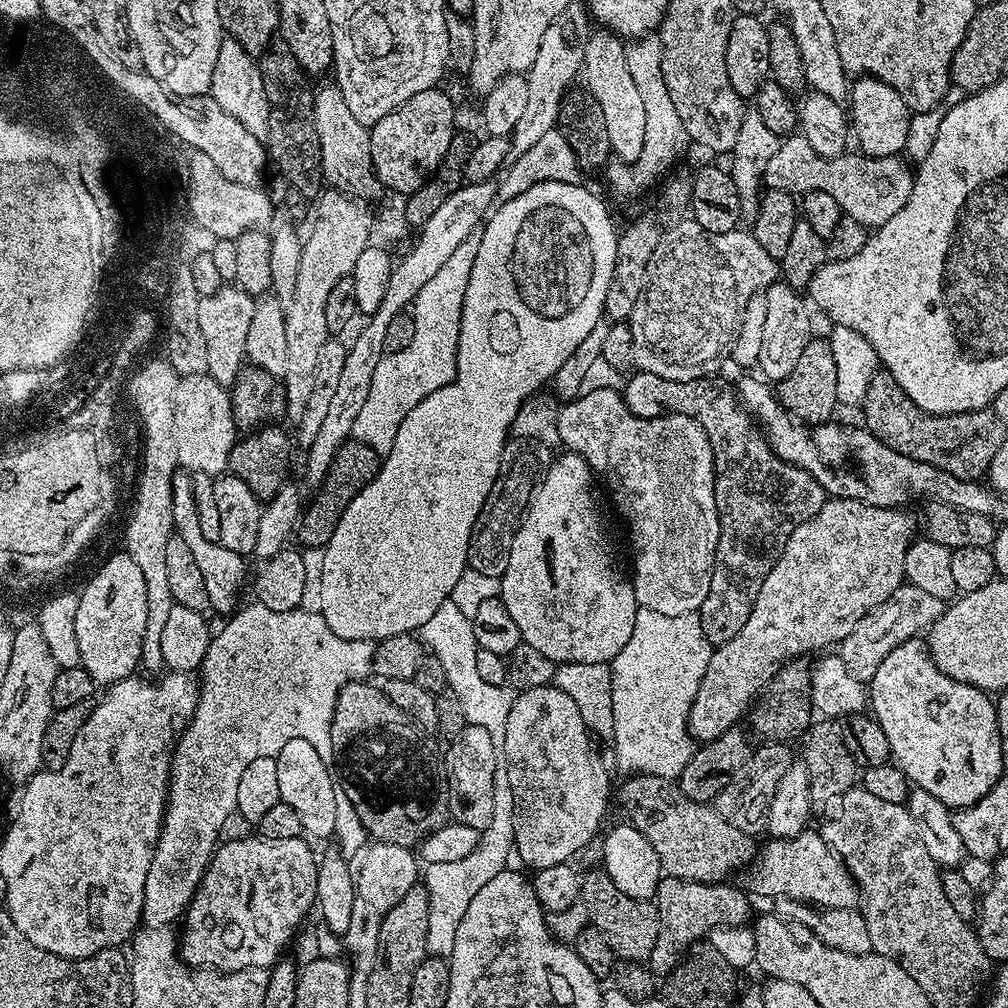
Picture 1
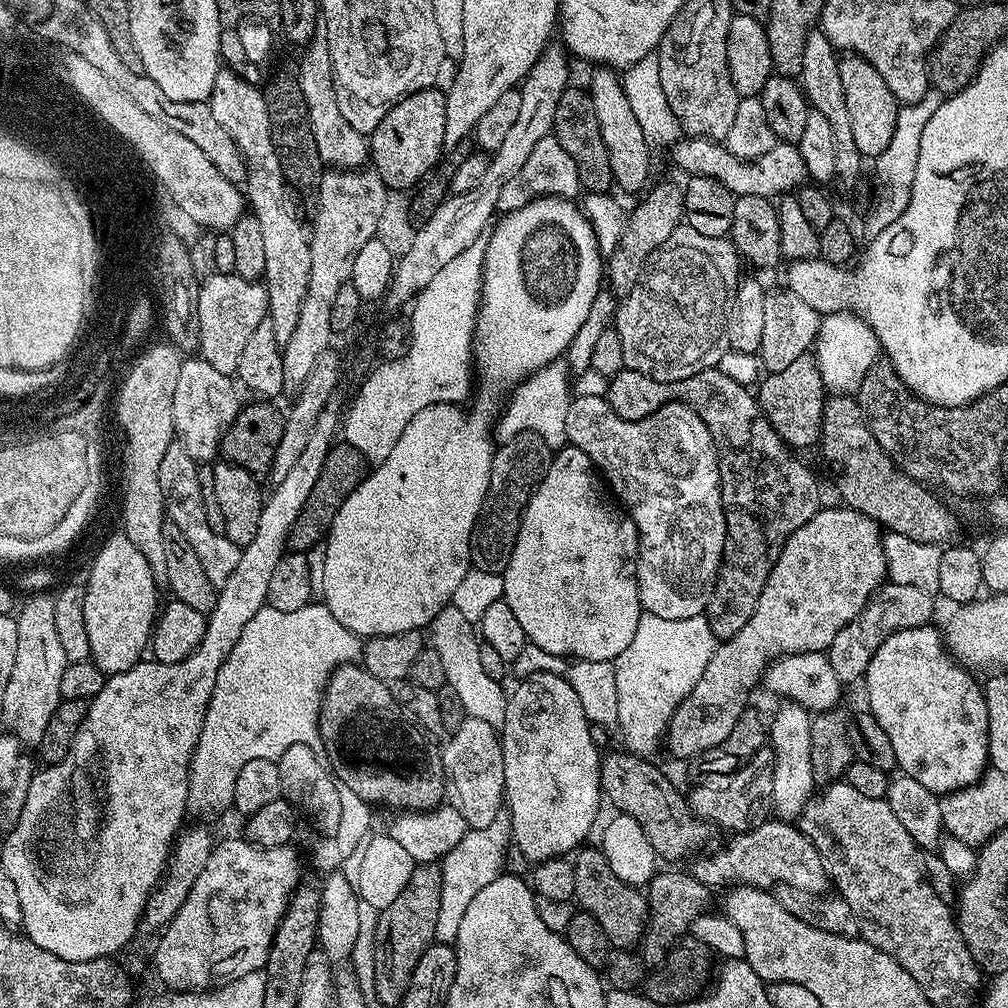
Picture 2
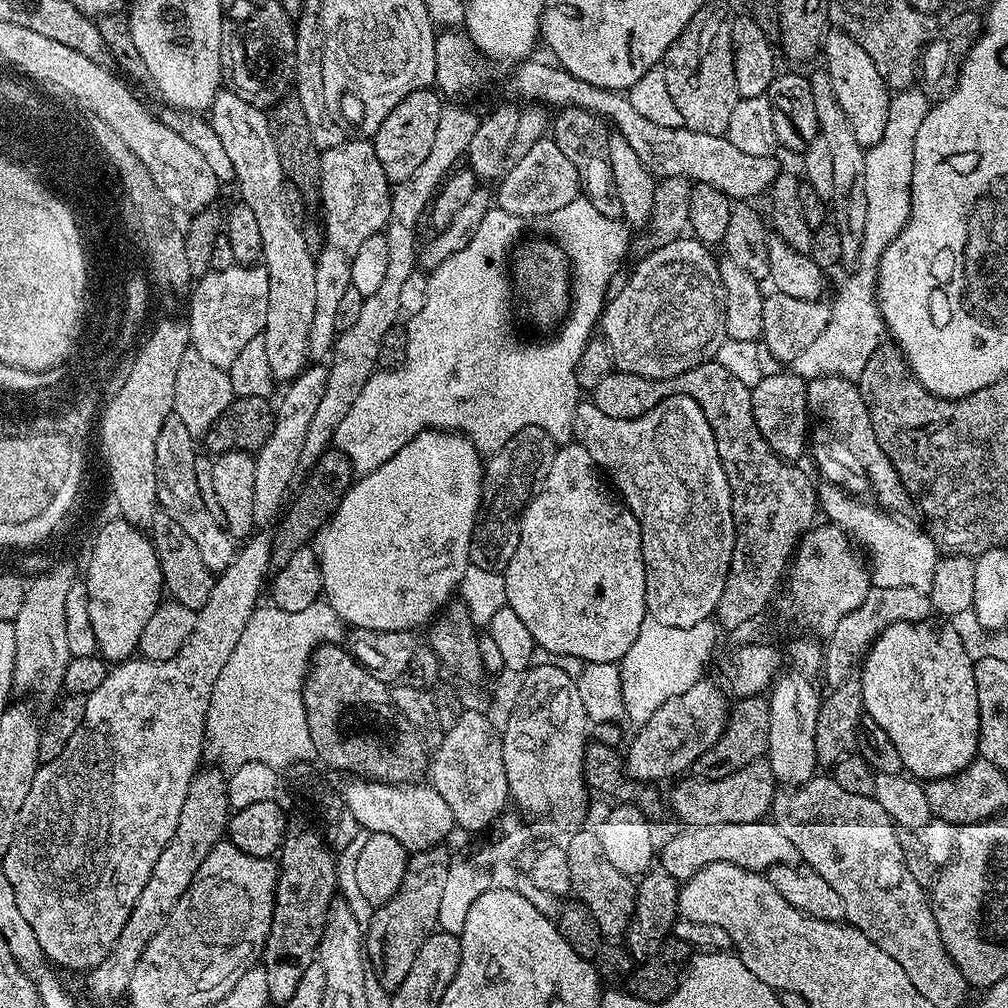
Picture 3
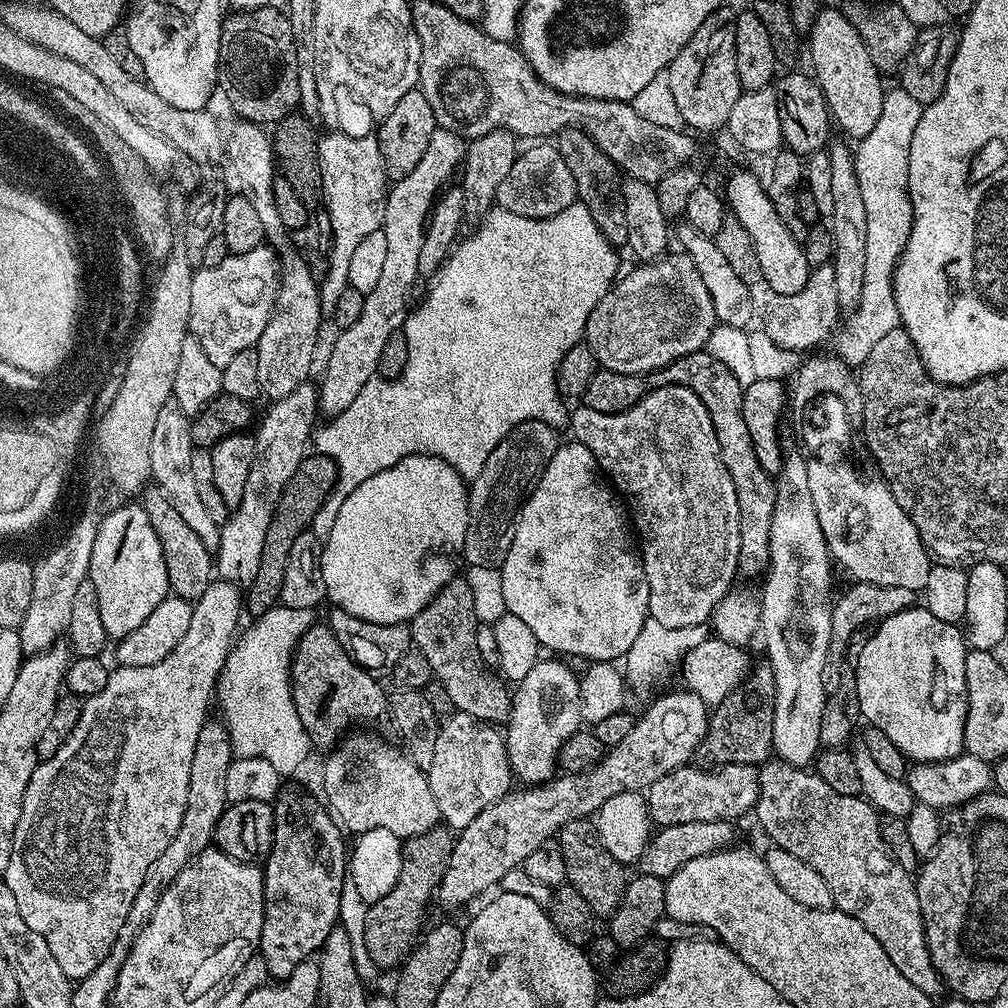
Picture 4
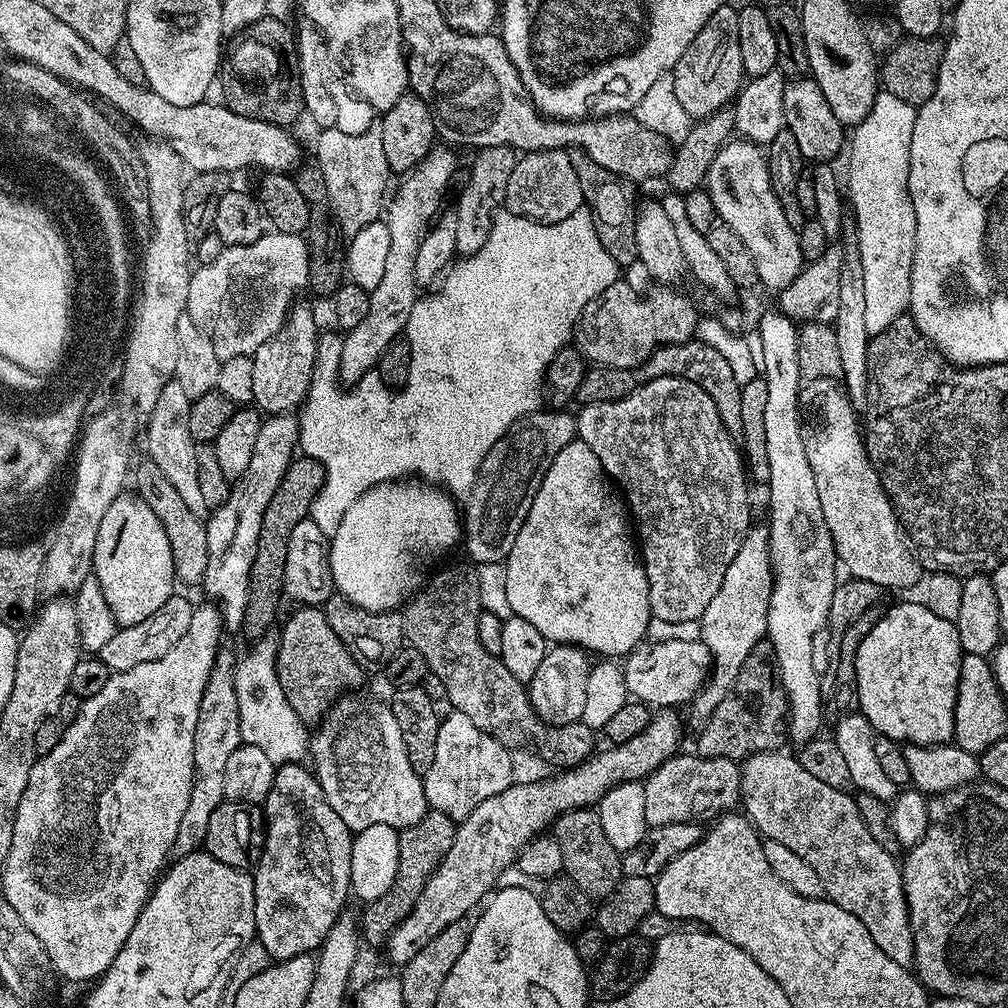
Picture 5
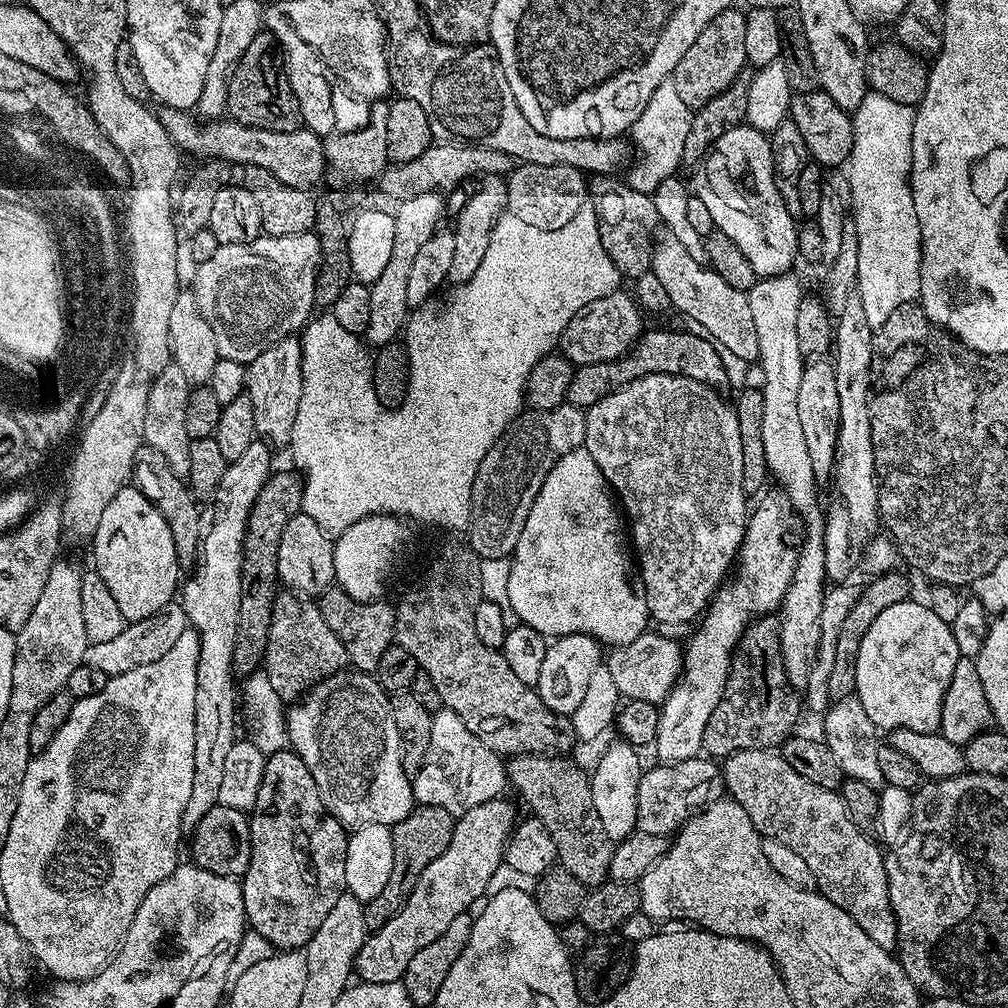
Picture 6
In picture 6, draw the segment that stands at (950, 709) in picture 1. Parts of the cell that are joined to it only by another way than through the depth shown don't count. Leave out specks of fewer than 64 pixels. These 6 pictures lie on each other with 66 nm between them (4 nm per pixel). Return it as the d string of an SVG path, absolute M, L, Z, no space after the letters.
M909 598L894 606L886 606L870 630L866 630L862 646L858 646L855 699L862 702L862 710L866 710L870 722L874 722L877 729L939 732L944 695L950 686L950 678L954 678L954 666L958 666L961 658L958 642L954 642L952 625L938 618L927 603L919 604L915 598Z

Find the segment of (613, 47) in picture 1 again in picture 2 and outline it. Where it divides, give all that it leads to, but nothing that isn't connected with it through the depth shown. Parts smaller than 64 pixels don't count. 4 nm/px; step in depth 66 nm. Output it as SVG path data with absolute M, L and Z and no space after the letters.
M607 66L597 67L595 71L596 73L592 76L590 95L594 102L594 114L598 114L598 130L602 130L602 138L610 154L610 170L615 187L639 193L649 183L648 150L650 150L650 143L643 134L643 128L639 125L634 110L631 109L630 99L624 93L624 85L621 84L621 77Z

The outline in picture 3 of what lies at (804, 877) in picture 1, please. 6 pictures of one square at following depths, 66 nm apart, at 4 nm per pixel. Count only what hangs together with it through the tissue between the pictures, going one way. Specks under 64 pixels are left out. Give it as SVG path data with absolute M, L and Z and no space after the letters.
M767 819L755 820L754 822L726 822L725 824L715 824L714 826L684 826L669 838L658 852L658 864L666 874L672 875L677 881L683 882L690 879L694 874L698 874L698 870L702 870L707 864L714 862L726 862L734 866L742 866L751 872L767 873L769 868L776 864L796 864L798 855L794 842L790 842L790 838L786 838L786 834L782 834L782 830L778 830L778 826L769 822Z

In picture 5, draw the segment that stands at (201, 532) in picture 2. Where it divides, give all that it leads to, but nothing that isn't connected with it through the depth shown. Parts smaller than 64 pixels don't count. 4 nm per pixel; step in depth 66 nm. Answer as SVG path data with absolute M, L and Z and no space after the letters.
M173 378L159 391L158 399L146 419L146 452L162 474L166 475L174 490L182 497L182 502L198 517L205 517L208 509L202 490L199 489L198 466L195 461L196 442L192 439L189 430L189 412L192 397L186 394Z

